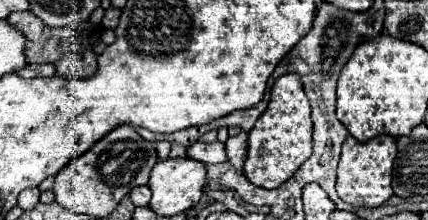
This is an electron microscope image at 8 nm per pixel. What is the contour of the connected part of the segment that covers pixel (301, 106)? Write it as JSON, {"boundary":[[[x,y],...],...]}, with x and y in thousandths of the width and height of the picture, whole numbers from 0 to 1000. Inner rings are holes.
{"boundary":[[[696,336],[654,345],[631,418],[631,464],[593,582],[579,600],[579,718],[570,736],[575,809],[607,855],[650,855],[729,700],[729,536],[724,473]]]}

